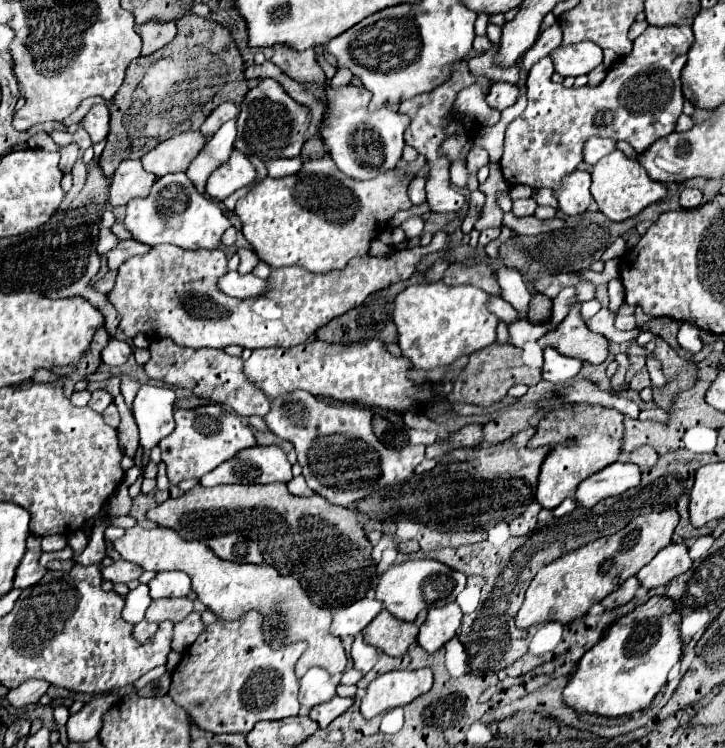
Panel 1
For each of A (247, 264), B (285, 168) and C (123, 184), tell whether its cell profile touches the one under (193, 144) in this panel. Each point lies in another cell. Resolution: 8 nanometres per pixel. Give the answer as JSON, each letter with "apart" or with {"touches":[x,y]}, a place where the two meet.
{"A":"apart","B":"apart","C":{"touches":[146,170]}}

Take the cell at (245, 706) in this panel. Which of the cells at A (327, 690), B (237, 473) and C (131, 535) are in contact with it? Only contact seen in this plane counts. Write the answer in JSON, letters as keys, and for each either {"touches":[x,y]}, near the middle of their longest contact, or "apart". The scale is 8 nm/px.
{"A":{"touches":[298,693]},"B":"apart","C":{"touches":[262,630]}}

